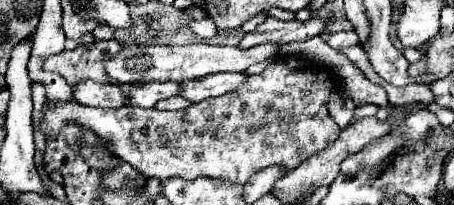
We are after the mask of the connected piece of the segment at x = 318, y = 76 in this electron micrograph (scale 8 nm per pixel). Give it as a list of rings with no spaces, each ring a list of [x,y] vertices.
[[[284,57],[272,61],[264,73],[252,75],[236,91],[182,111],[142,107],[108,111],[80,103],[46,105],[40,131],[54,137],[66,123],[76,121],[108,139],[112,153],[144,177],[158,177],[160,181],[170,177],[212,177],[246,185],[254,173],[272,165],[280,165],[284,171],[296,169],[338,139],[340,127],[326,107],[332,91],[340,93],[340,81],[330,67],[302,57]]]

